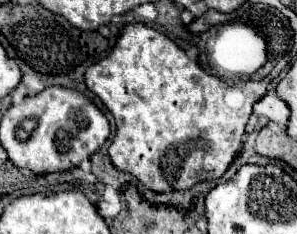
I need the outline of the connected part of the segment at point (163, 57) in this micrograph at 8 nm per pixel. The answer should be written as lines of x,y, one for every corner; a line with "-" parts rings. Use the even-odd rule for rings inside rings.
144,23
126,25
112,53
88,67
84,83
114,115
116,135
108,149
112,165
118,171
134,175
144,187
156,193
190,189
198,181
218,179
224,175
242,145
246,123
252,115
252,105
266,95
266,83
242,81
238,85
228,85
222,79
208,75
166,35

